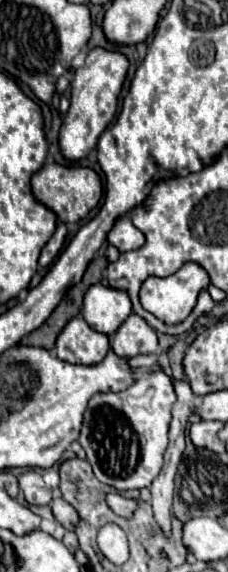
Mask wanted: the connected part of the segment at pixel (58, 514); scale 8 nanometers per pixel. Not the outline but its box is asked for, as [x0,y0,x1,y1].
[51,499,79,531]

